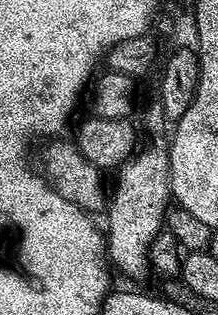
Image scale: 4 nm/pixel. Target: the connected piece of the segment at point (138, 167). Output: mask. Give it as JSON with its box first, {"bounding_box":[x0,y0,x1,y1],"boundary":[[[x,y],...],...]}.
{"bounding_box":[107,105,171,279],"boundary":[[[153,105],[145,111],[145,131],[149,134],[149,144],[140,148],[139,153],[126,160],[116,172],[117,184],[112,184],[111,198],[107,203],[109,215],[109,235],[107,231],[107,259],[114,268],[118,267],[129,279],[141,279],[151,271],[150,247],[158,234],[166,226],[166,214],[171,207],[169,190],[169,145],[170,140],[164,135],[167,120],[160,106]]]}

